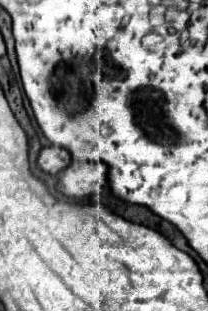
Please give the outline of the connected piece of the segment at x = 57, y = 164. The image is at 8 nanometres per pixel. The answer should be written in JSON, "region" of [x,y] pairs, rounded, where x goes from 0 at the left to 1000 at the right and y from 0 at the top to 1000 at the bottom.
{"region":[[[226,469],[197,482],[178,527],[197,547],[236,559],[274,559],[303,540],[322,540],[322,527],[341,527],[341,495],[322,495],[313,476],[284,476],[284,469]]]}

